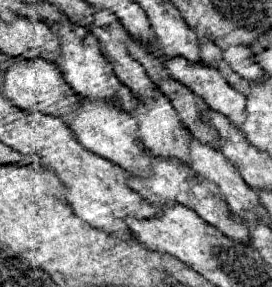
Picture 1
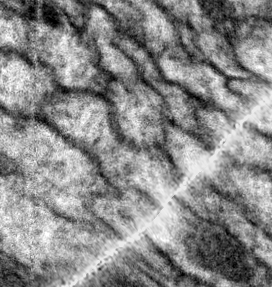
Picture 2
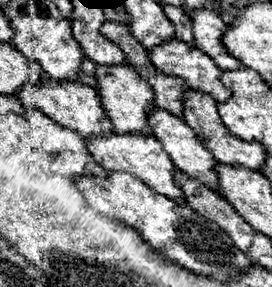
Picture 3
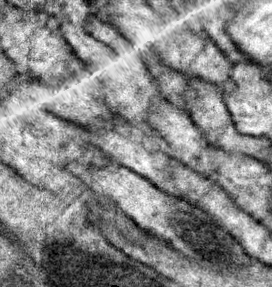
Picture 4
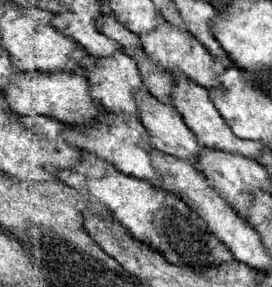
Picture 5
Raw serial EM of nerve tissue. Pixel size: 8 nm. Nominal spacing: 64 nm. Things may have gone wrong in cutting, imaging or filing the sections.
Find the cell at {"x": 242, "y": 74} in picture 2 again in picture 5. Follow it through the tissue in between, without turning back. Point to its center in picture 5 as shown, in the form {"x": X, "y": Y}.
{"x": 195, "y": 12}

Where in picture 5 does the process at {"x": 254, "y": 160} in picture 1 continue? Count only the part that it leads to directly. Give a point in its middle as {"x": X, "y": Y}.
{"x": 204, "y": 121}

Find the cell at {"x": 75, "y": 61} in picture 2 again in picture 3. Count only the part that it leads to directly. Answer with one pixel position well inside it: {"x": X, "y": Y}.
{"x": 42, "y": 33}

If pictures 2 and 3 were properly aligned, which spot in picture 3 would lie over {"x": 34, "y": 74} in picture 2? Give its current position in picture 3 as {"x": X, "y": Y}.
{"x": 30, "y": 66}

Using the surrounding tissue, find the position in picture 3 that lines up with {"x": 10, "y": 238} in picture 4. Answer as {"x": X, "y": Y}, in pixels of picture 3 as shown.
{"x": 9, "y": 242}

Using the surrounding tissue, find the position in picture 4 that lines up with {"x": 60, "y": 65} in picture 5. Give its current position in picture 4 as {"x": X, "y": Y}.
{"x": 50, "y": 69}

